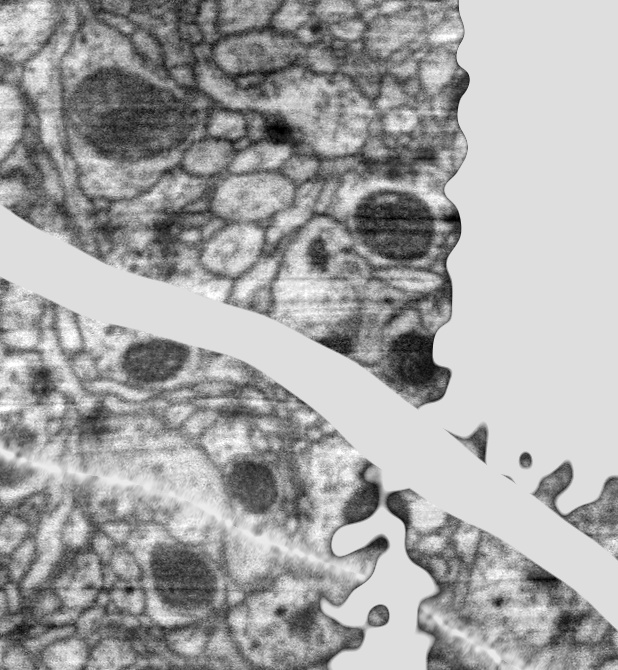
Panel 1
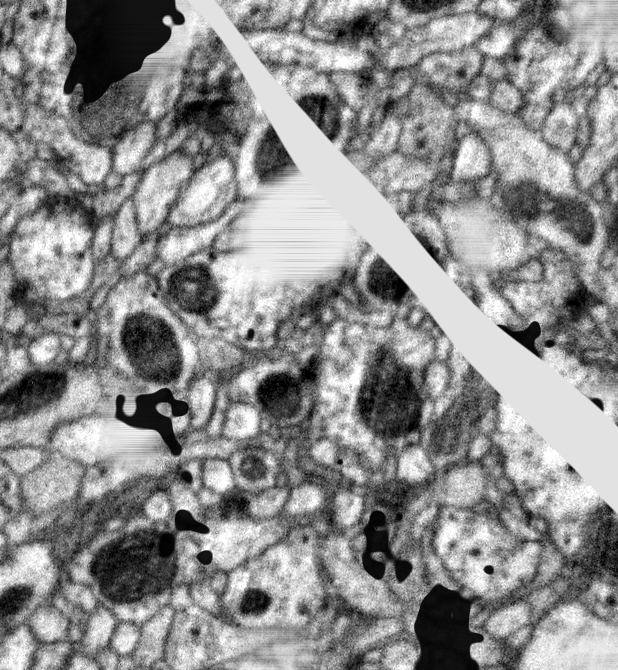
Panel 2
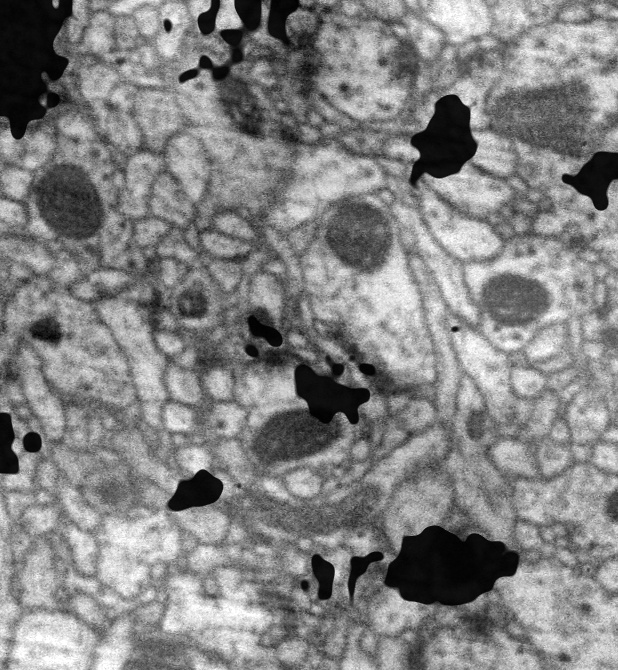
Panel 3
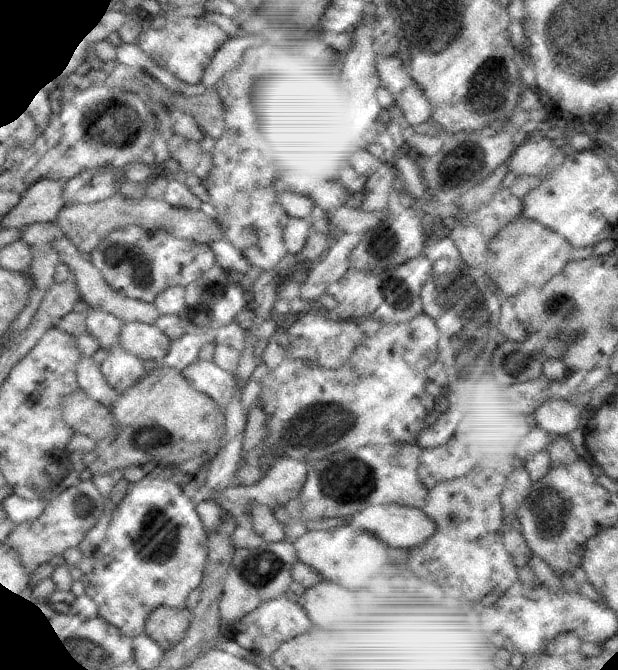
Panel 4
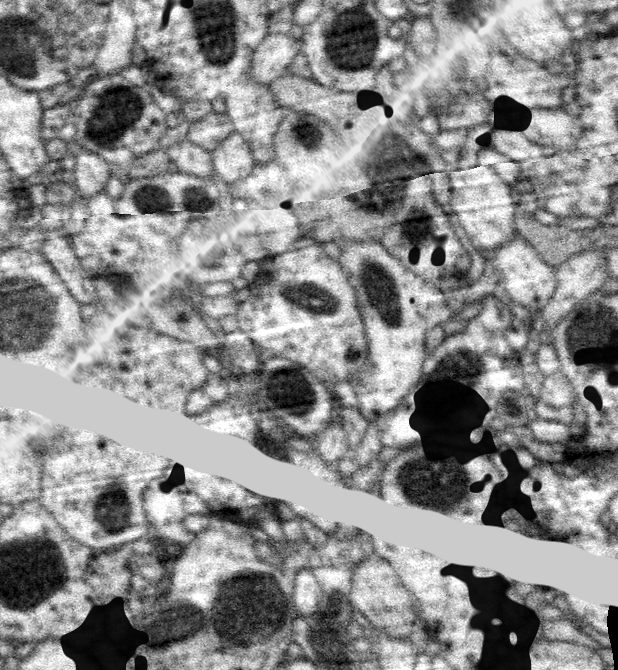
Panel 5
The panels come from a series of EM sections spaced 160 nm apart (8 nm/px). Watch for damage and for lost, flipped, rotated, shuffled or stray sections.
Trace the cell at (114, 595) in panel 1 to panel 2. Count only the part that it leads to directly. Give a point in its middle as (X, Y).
(560, 127)

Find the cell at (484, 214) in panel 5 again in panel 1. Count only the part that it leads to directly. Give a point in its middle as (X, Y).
(251, 197)

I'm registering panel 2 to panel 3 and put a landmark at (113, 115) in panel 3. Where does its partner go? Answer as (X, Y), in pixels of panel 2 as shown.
(52, 507)

